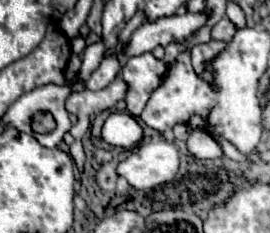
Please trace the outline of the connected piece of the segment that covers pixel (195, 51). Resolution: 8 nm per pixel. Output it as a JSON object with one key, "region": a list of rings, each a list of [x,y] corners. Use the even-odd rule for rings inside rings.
{"region":[[[210,40],[206,44],[196,44],[190,48],[190,58],[192,58],[192,66],[196,68],[196,72],[206,78],[212,80],[212,74],[206,72],[206,60],[214,58],[222,48],[226,48],[226,42],[218,42],[218,40]]]}

